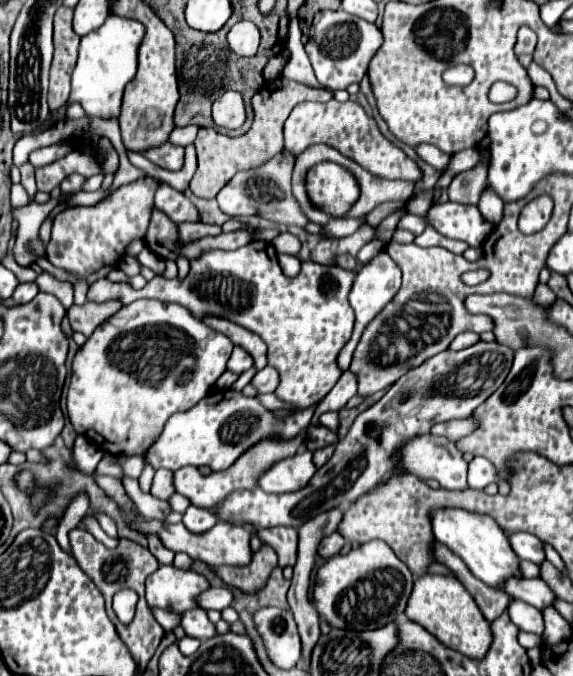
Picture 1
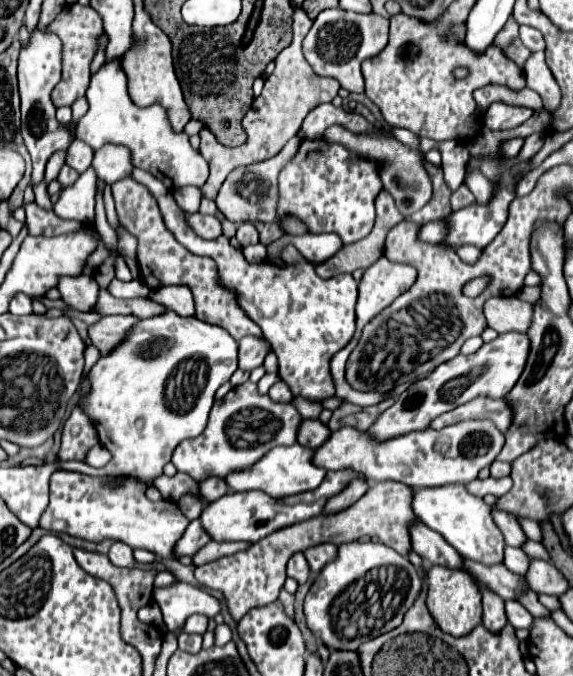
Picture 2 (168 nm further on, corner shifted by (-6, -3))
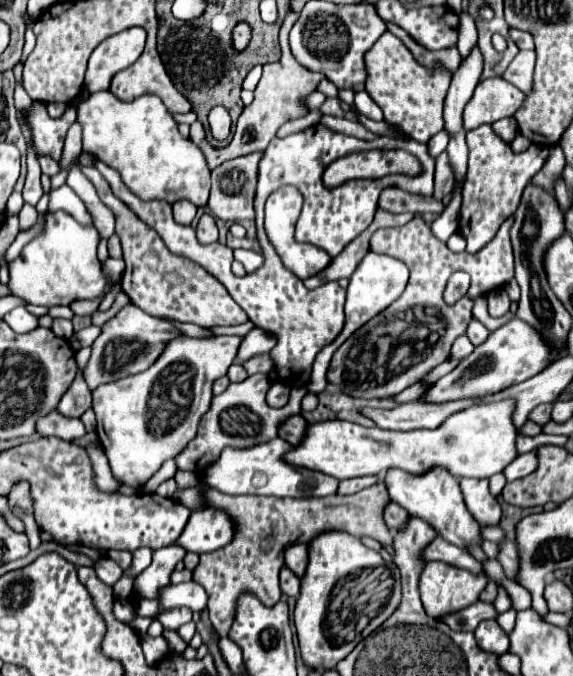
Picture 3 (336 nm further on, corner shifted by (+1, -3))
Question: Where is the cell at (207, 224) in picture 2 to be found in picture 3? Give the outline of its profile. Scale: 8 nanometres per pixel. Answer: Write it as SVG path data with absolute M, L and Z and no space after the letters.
M204 216L196 228L196 236L200 244L212 244L218 240L218 228L212 216Z

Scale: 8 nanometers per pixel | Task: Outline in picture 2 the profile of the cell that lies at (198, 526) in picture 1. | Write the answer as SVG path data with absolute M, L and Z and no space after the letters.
M191 520L185 534L181 536L181 540L175 546L175 558L187 554L193 556L199 548L203 548L207 542L211 540L209 534L205 534L205 528L201 526L201 520Z

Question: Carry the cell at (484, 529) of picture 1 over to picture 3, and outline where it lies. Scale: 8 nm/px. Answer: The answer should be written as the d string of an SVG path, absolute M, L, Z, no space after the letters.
M436 466L430 468L422 474L406 474L398 468L390 468L384 476L390 500L398 502L402 508L406 508L408 514L414 514L426 522L430 522L430 526L434 526L434 530L438 534L442 534L444 540L466 548L466 544L474 542L478 544L480 540L480 524L474 522L472 514L466 510L460 486L458 486L458 478L452 476L448 470Z

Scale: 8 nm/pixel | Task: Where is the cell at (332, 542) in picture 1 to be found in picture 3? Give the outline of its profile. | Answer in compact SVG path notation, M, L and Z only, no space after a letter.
M296 544L294 548L286 548L284 552L284 566L290 568L298 578L304 576L304 570L308 566L308 546L306 544Z

